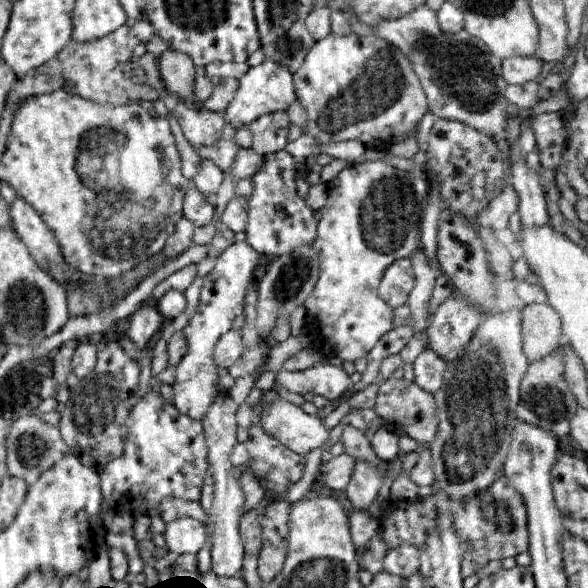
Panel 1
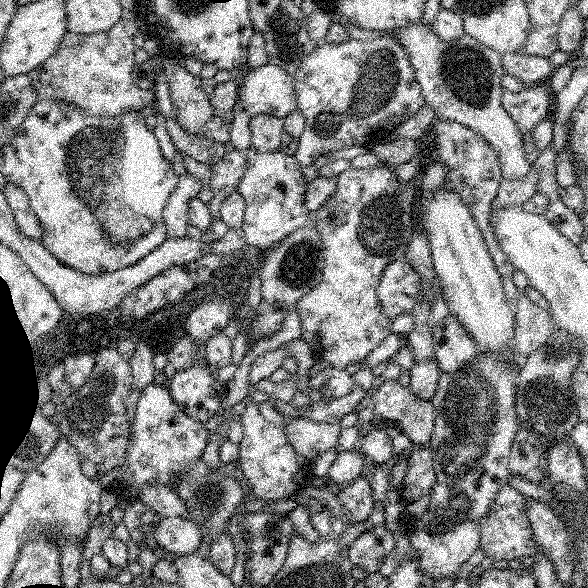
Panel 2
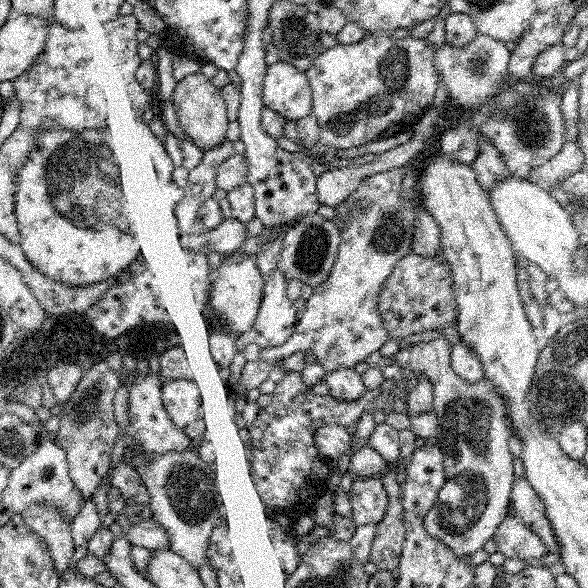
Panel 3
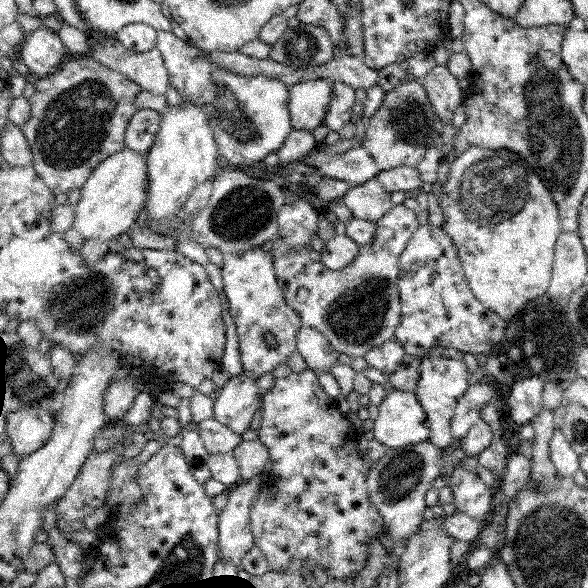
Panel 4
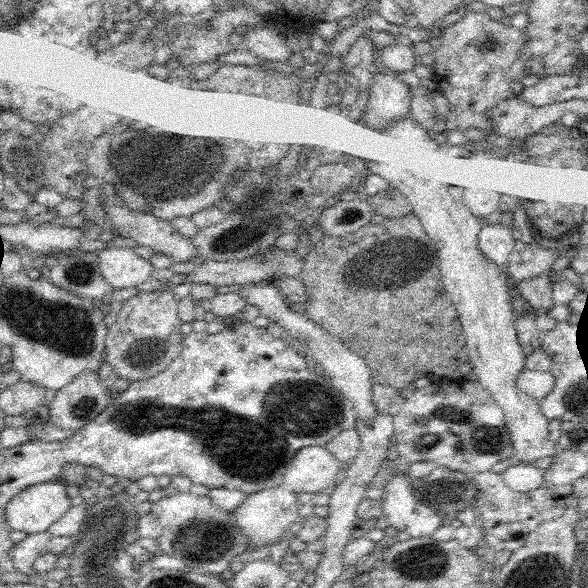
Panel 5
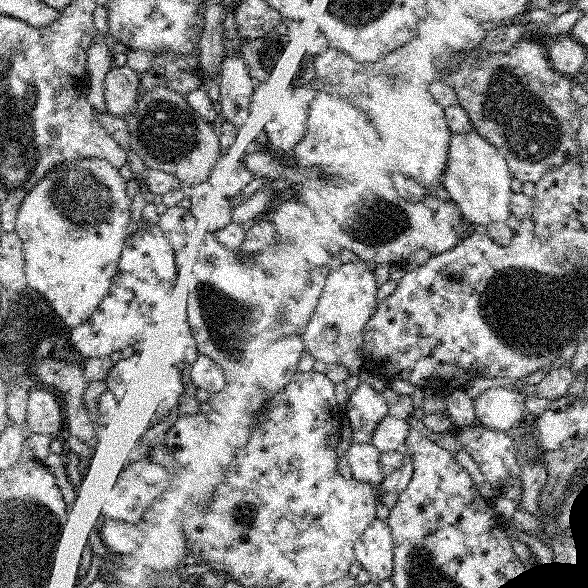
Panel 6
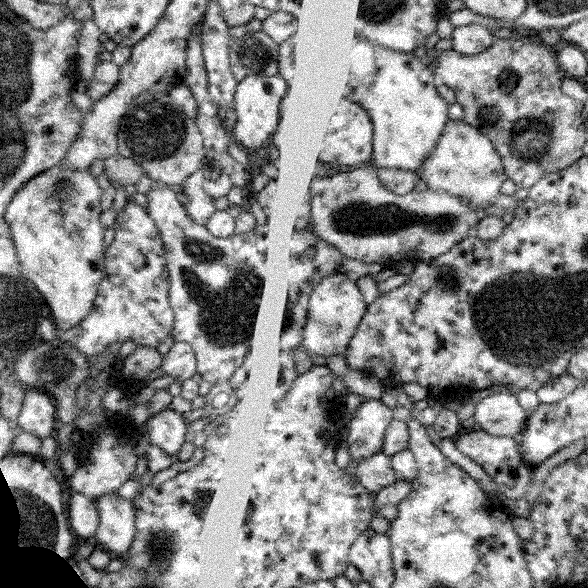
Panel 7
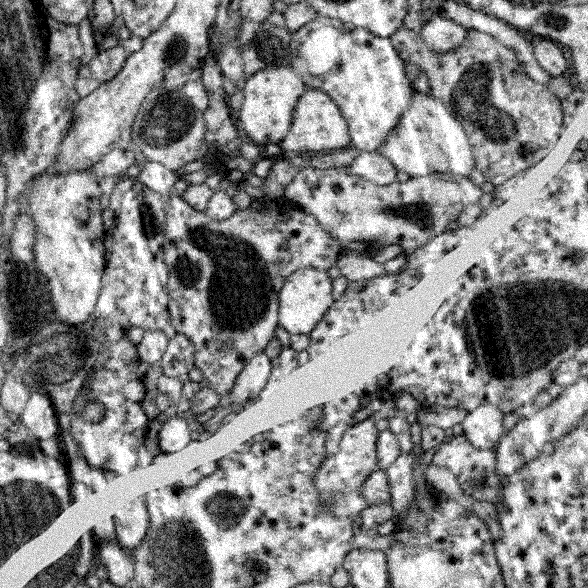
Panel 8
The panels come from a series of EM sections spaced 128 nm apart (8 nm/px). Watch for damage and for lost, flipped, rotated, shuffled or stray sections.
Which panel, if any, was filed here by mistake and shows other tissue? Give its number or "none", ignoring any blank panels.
5

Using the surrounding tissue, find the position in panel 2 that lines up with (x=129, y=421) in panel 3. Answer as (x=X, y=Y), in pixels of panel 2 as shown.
(x=138, y=418)

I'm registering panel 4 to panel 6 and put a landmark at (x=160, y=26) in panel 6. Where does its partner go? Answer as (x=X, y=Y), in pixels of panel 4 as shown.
(x=408, y=26)

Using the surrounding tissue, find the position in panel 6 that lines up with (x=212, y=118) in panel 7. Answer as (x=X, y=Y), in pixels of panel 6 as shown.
(x=227, y=126)

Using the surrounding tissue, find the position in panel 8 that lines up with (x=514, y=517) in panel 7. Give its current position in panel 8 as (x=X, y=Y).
(x=497, y=526)

